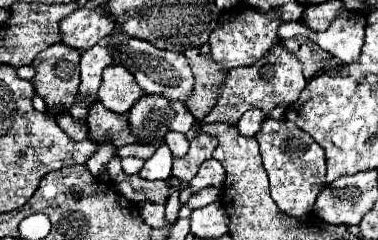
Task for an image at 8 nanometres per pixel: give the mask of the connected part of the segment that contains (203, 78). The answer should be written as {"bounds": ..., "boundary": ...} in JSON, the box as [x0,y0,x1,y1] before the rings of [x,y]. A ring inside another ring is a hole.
{"bounds":[183,48,229,122],"boundary":[[[189,48],[183,54],[187,56],[191,70],[195,74],[195,90],[193,96],[185,102],[185,106],[201,122],[207,116],[209,108],[217,104],[221,84],[227,80],[229,70],[219,66],[209,54],[201,54],[199,48]]]}

